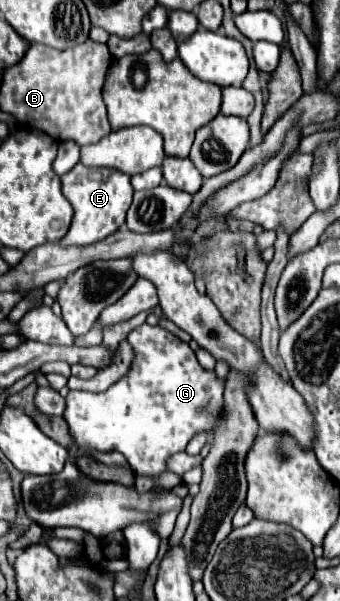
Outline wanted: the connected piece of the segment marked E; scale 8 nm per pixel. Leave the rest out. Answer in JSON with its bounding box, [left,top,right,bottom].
[58,163,132,247]

